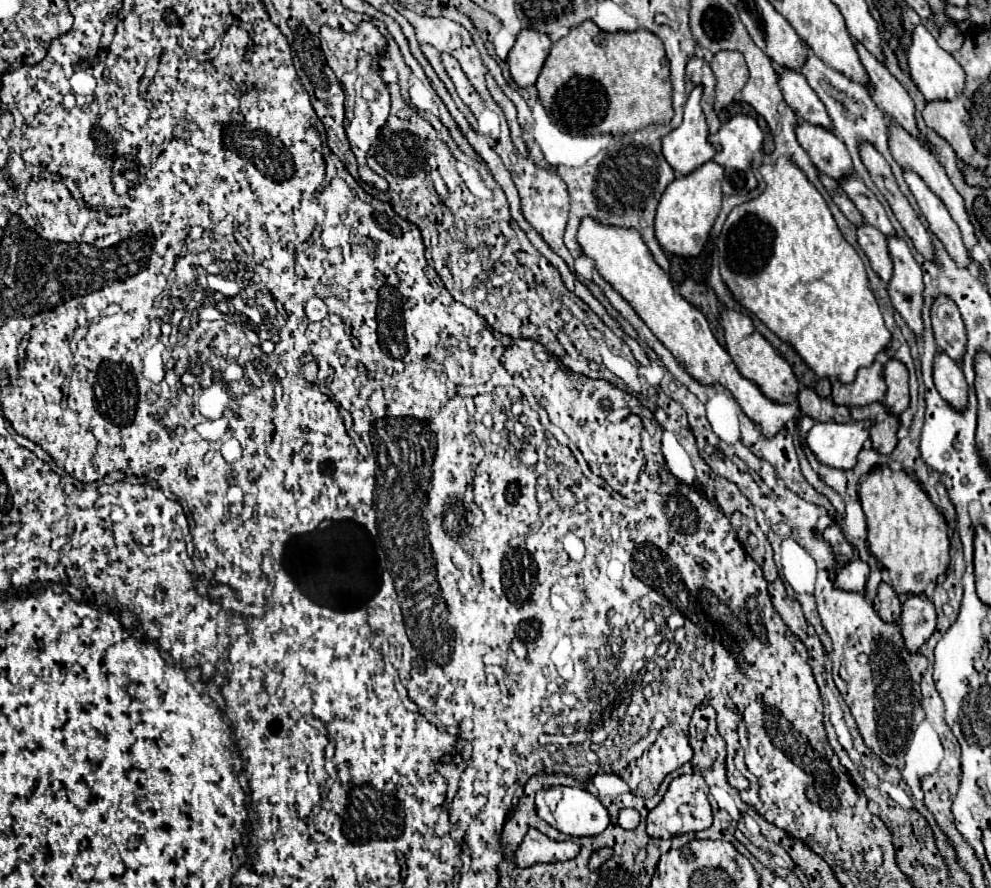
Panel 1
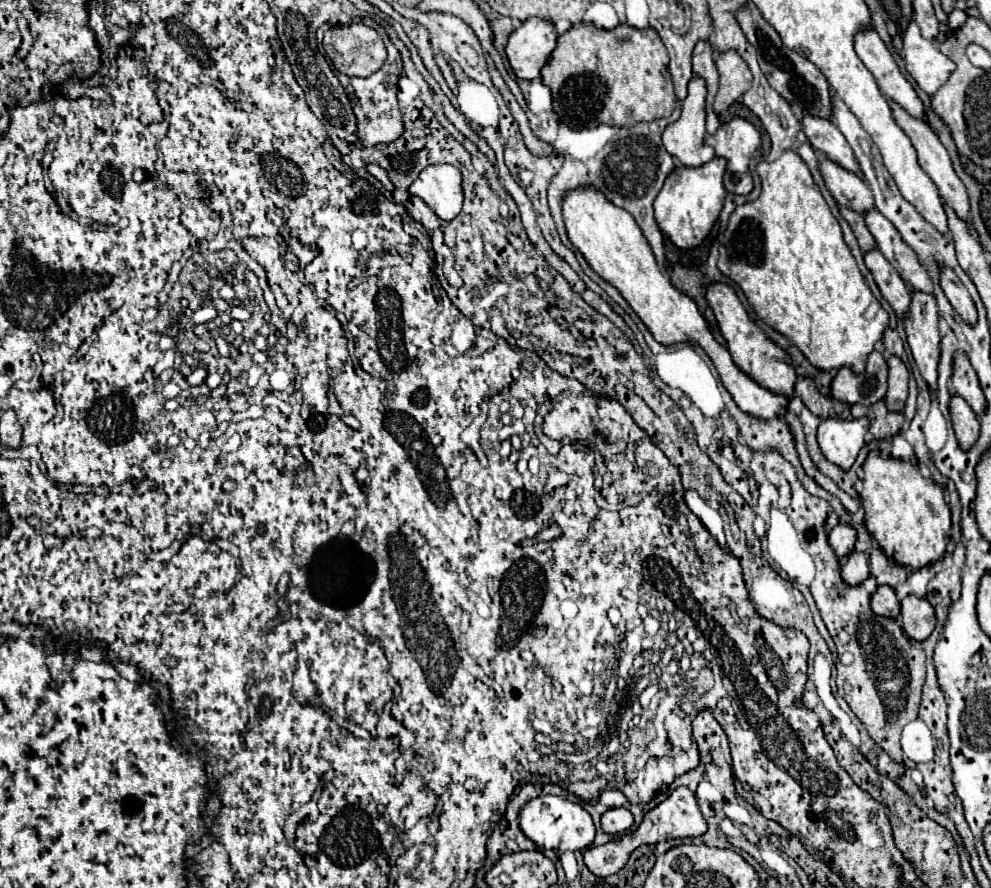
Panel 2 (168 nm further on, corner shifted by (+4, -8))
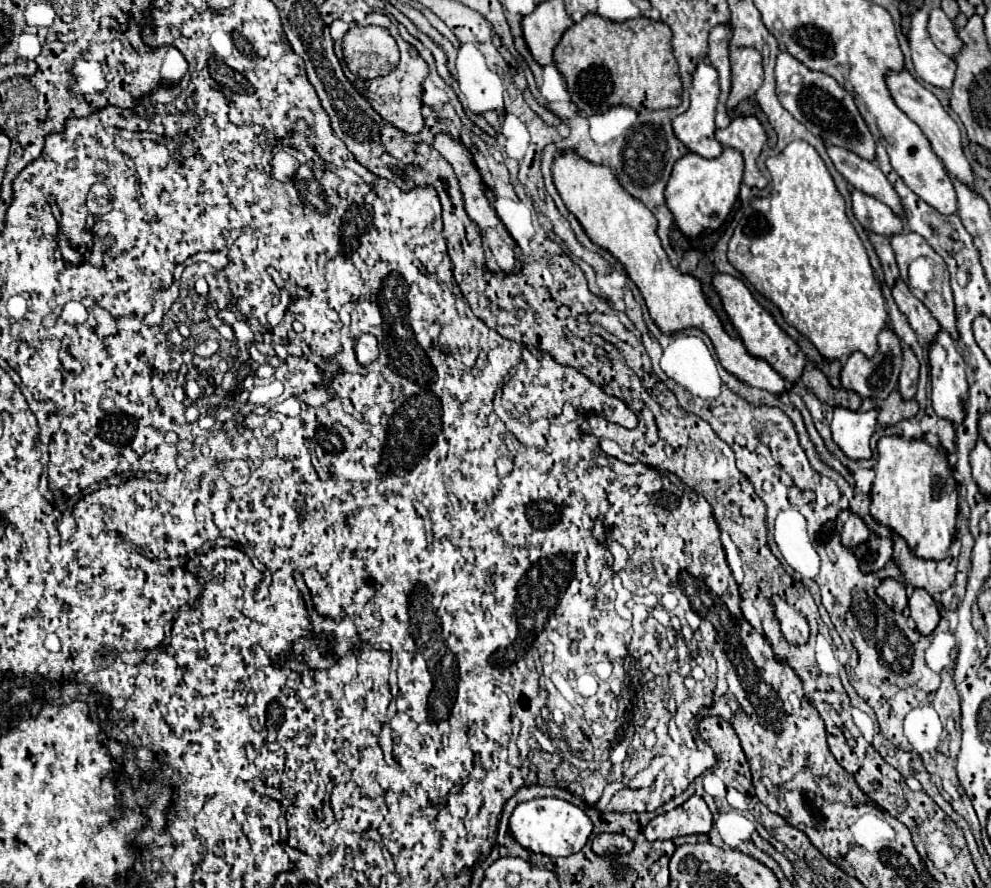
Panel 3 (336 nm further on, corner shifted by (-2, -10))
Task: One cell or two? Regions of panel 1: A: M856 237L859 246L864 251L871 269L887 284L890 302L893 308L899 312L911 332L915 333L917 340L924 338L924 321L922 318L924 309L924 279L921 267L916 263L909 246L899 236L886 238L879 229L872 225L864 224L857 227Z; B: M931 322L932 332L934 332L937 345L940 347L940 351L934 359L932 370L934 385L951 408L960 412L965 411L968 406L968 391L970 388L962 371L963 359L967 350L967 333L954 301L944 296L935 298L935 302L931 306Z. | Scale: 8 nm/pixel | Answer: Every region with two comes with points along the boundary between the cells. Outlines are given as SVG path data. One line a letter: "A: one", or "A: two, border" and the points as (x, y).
A: two, border (887, 238), (888, 252), (893, 268), (888, 284)
B: two, border (940, 350), (951, 358), (961, 366)

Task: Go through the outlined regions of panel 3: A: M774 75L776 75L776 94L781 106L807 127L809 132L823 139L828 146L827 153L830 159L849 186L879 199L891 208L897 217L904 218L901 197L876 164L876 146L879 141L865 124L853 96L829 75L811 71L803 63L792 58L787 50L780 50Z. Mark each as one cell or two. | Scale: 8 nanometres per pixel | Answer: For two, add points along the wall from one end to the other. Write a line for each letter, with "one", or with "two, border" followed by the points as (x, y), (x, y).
A: two, border (828, 146), (841, 146), (868, 161), (875, 162)

